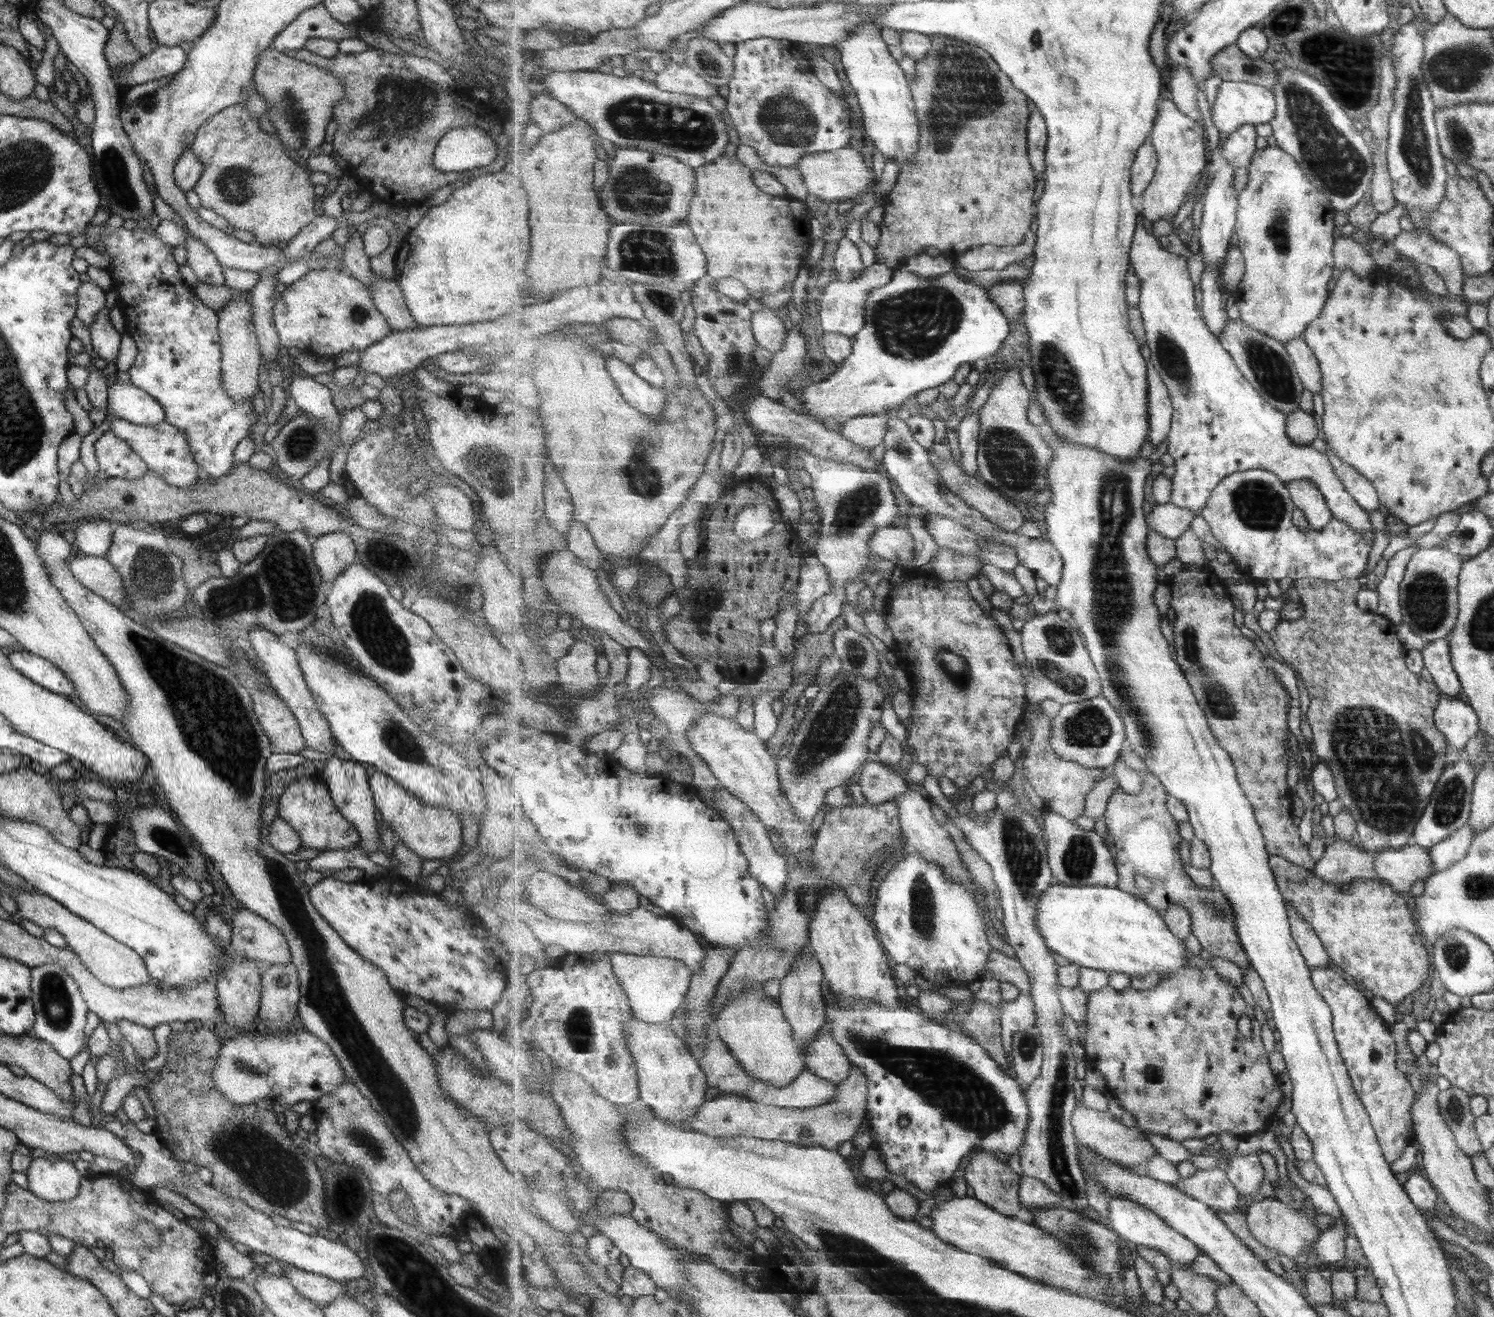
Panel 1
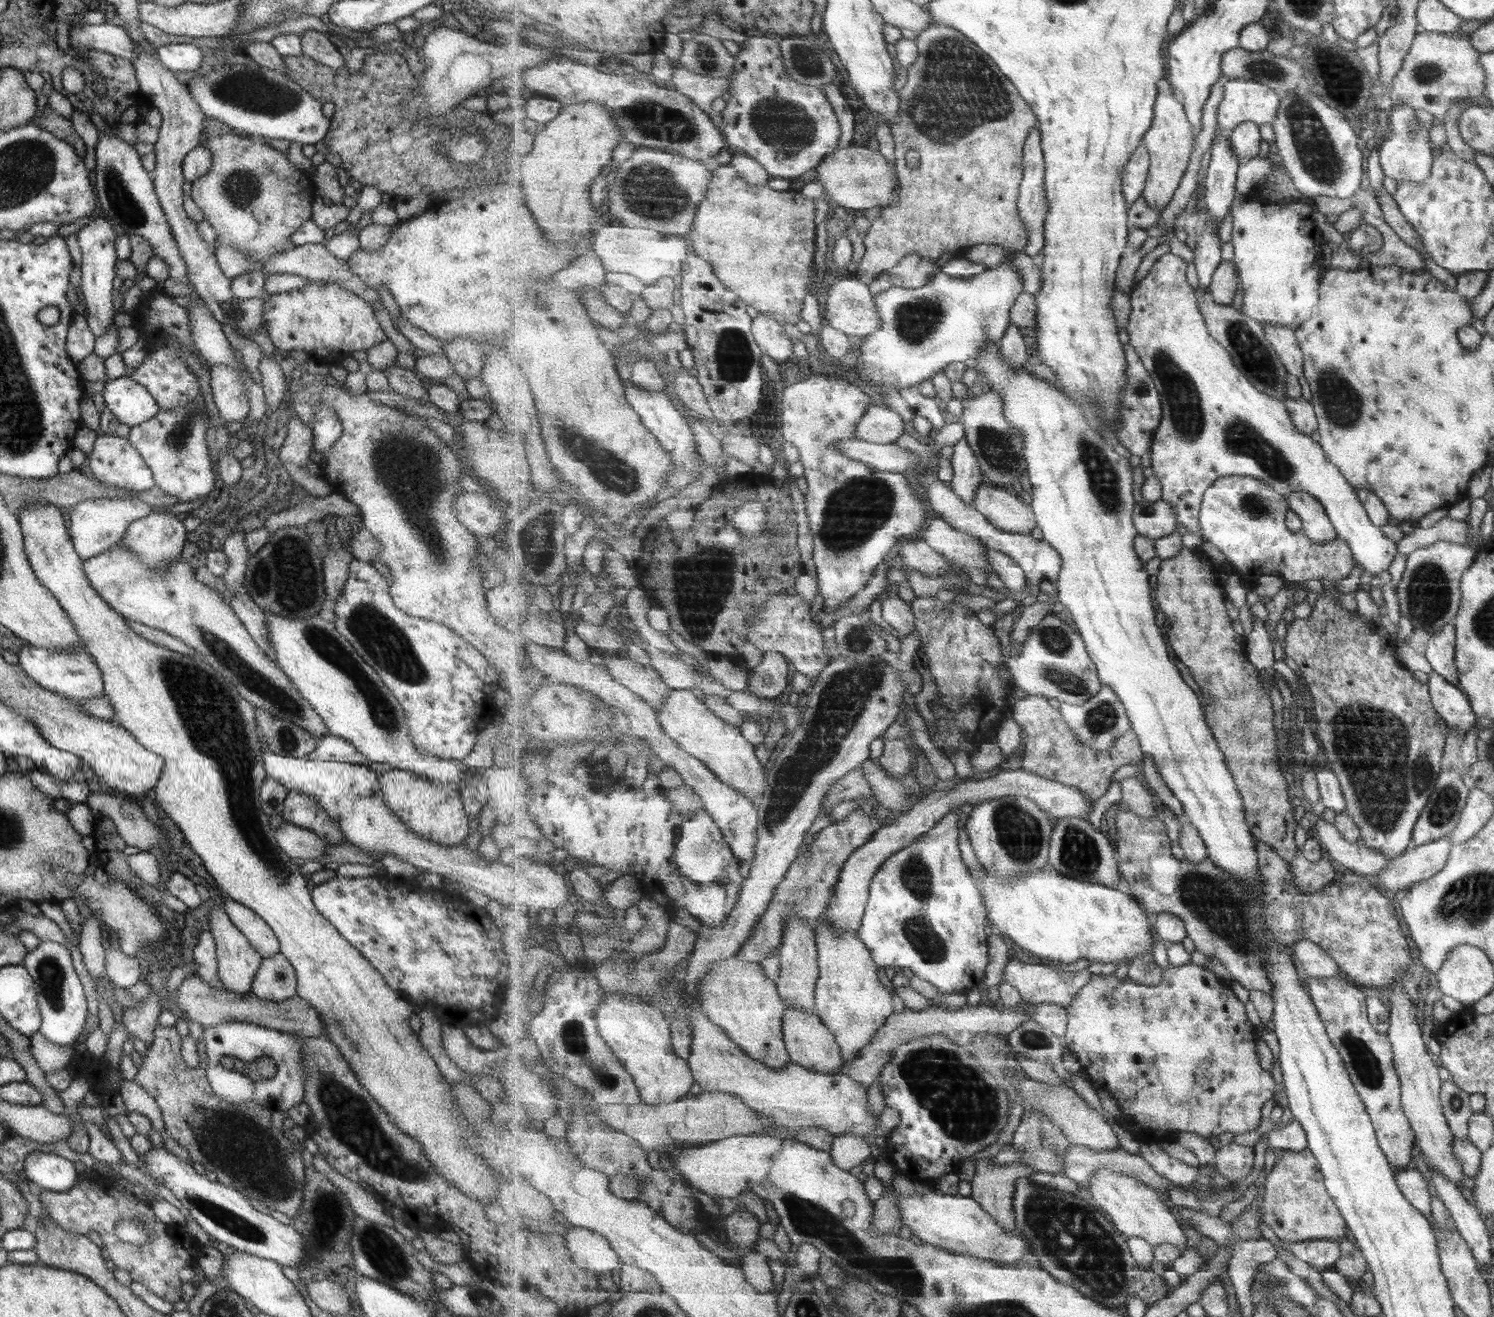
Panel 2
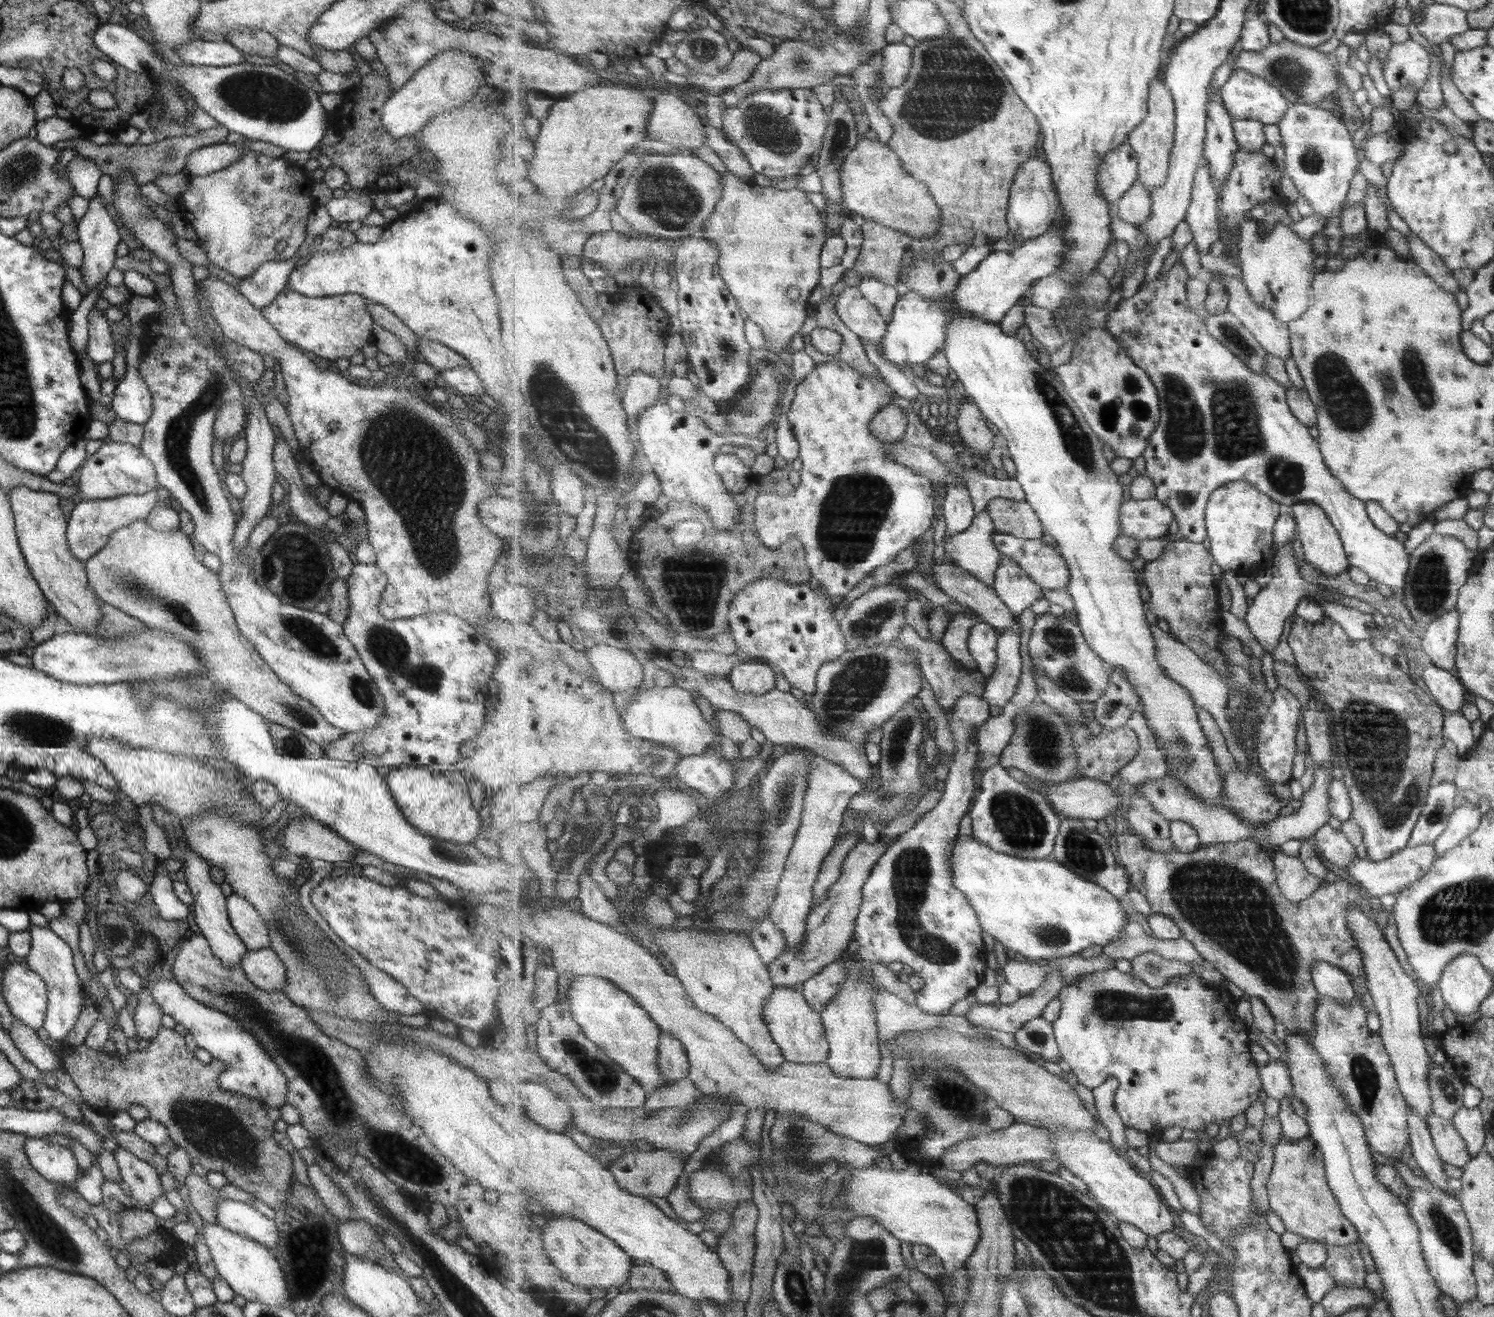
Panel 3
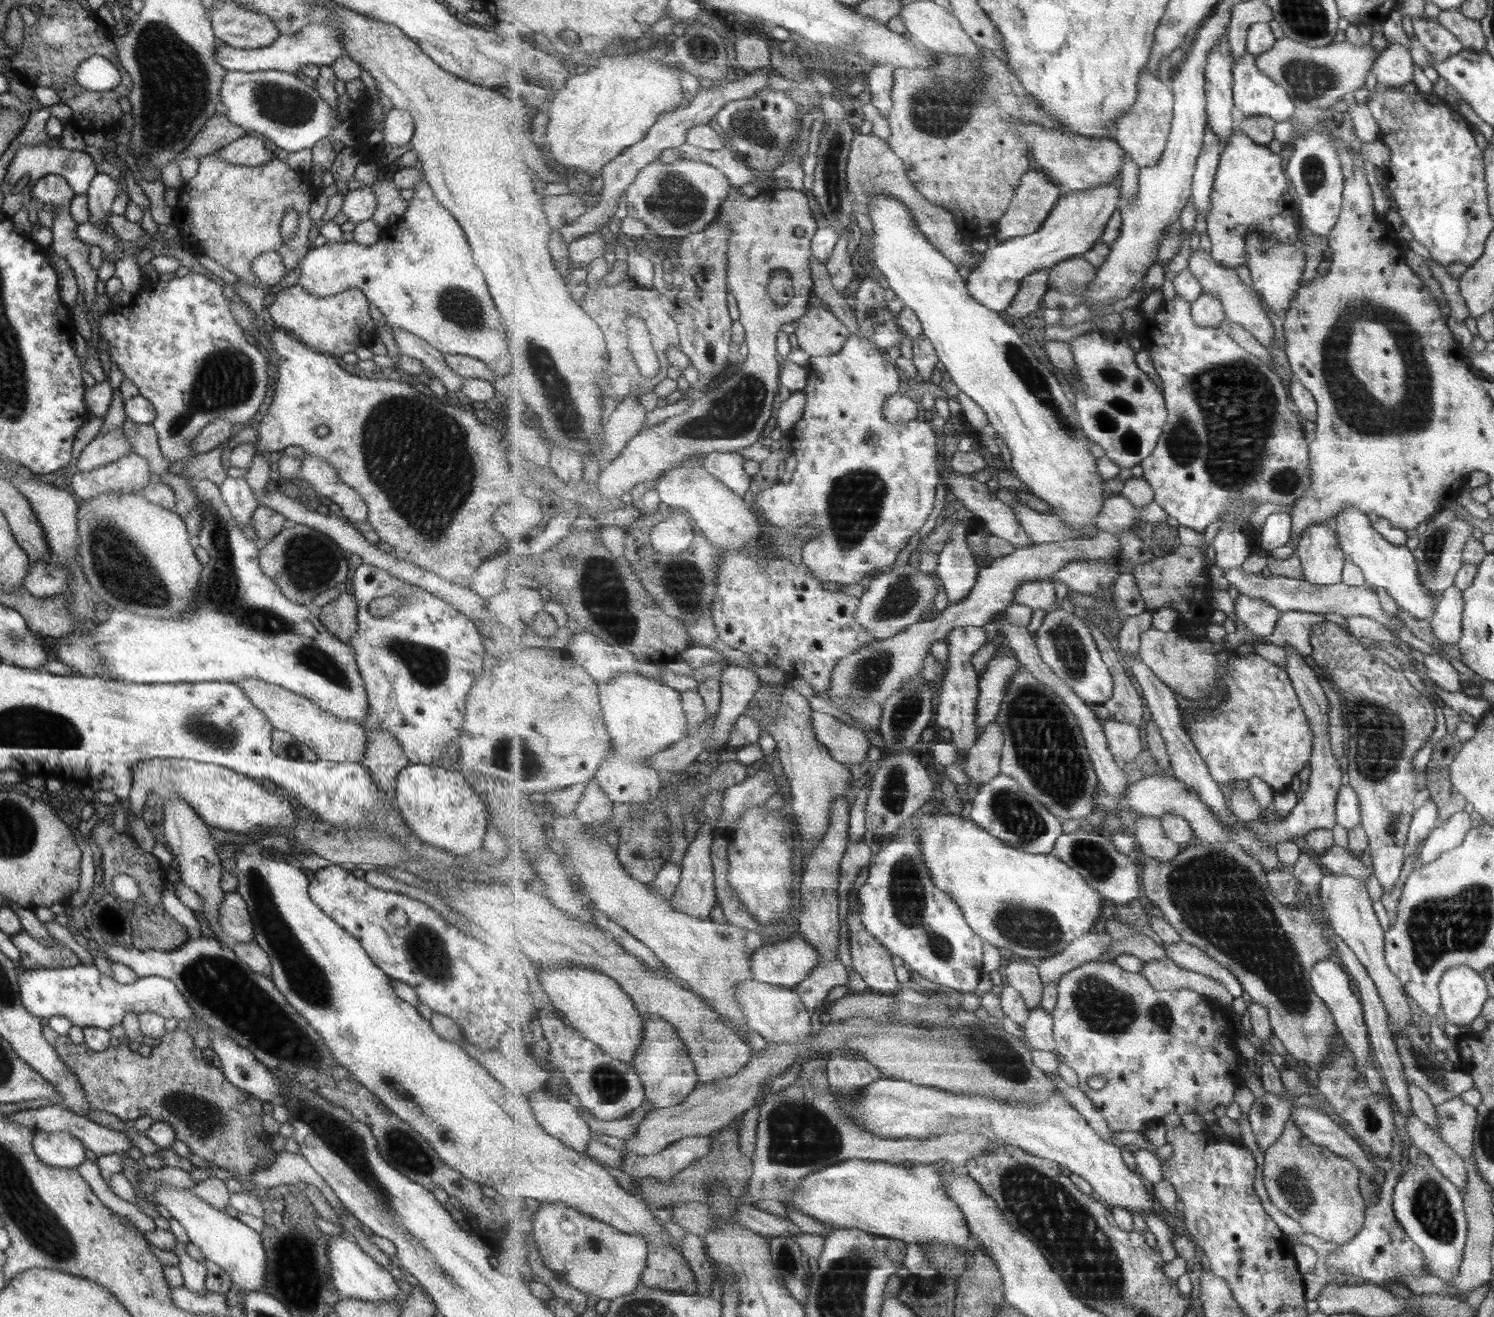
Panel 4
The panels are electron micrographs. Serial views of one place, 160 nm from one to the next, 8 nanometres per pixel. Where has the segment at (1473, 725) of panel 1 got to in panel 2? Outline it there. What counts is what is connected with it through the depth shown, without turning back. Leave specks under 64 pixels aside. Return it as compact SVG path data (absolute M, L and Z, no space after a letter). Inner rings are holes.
M1431 671L1426 683L1431 705L1437 717L1445 722L1449 730L1469 731L1473 728L1476 717L1471 711L1467 697L1463 692Z

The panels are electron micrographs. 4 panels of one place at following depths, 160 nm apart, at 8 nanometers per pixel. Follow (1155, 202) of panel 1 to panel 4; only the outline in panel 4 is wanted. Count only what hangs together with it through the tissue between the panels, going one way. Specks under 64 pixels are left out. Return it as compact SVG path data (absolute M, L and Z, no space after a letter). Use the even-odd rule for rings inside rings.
M1144 70L1140 74L1137 102L1129 109L1129 112L1115 121L1112 136L1140 168L1155 166L1161 160L1172 133L1175 104L1176 95L1165 82L1157 78L1157 74L1149 70Z

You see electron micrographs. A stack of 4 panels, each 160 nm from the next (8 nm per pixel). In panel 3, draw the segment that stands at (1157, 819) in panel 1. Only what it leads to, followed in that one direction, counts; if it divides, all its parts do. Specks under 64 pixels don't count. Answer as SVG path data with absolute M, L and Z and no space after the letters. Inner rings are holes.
M1132 828L1127 832L1125 831L1121 836L1116 837L1116 840L1118 842L1118 856L1120 857L1120 863L1128 870L1132 886L1147 898L1152 912L1170 916L1179 925L1182 936L1187 940L1190 940L1195 945L1195 948L1199 949L1203 959L1209 962L1210 966L1219 971L1224 977L1241 987L1241 990L1246 992L1247 997L1256 996L1262 998L1267 1003L1273 1016L1278 1020L1278 1022L1287 1028L1286 1032L1289 1032L1289 1035L1297 1033L1298 1035L1303 1035L1309 1039L1313 1033L1315 1027L1315 1010L1317 1004L1319 1004L1320 996L1320 993L1315 989L1315 984L1311 979L1311 968L1316 964L1316 962L1327 962L1328 964L1334 965L1343 970L1350 976L1364 976L1363 957L1359 955L1360 948L1356 945L1356 940L1352 937L1352 932L1348 929L1346 909L1349 908L1349 906L1356 906L1356 908L1367 914L1371 920L1380 924L1382 923L1383 915L1378 912L1375 902L1367 897L1362 899L1362 891L1357 892L1356 886L1349 884L1347 879L1341 879L1337 875L1336 879L1332 882L1322 882L1322 885L1318 886L1317 890L1314 890L1313 894L1304 901L1291 902L1291 900L1281 892L1278 883L1276 866L1274 863L1275 851L1267 849L1261 843L1246 840L1232 843L1201 845L1197 850L1196 857L1192 860L1187 860L1186 866L1181 867L1181 864L1179 864L1177 860L1171 862L1169 854L1167 854L1167 856L1165 856L1165 853L1161 854L1161 852L1157 854L1157 852L1151 851L1147 848L1145 842L1143 842L1143 837Z

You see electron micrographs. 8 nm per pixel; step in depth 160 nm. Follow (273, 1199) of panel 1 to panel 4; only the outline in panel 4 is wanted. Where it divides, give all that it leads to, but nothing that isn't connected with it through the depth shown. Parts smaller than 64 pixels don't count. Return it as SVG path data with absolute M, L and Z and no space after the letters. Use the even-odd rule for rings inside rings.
M47 1026L41 1032L76 1076L88 1108L103 1110L124 1122L148 1116L153 1122L167 1123L191 1155L230 1172L245 1190L261 1197L261 1189L249 1182L249 1177L260 1171L261 1157L270 1157L272 1152L271 1134L261 1127L261 1101L229 1084L220 1069L203 1059L187 1031L165 1031L146 1057L131 1051L124 1039L116 1047L95 1052L73 1044L67 1036L59 1036Z

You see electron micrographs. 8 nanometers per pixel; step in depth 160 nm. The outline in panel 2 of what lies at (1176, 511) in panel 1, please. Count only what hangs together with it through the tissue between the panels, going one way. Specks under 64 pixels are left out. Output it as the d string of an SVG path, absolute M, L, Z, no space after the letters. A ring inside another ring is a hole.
M1147 499L1139 501L1133 520L1138 534L1154 541L1173 534L1178 524L1174 508L1163 499L1157 502L1149 502Z

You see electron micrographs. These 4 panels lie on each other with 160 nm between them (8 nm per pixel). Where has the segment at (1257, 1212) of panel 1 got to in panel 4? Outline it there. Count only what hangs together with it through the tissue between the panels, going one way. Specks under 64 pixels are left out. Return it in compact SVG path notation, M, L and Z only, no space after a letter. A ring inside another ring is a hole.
M1289 1118L1282 1137L1264 1154L1264 1186L1275 1207L1300 1224L1305 1233L1325 1242L1347 1244L1364 1225L1364 1204L1358 1192L1359 1168L1313 1143Z

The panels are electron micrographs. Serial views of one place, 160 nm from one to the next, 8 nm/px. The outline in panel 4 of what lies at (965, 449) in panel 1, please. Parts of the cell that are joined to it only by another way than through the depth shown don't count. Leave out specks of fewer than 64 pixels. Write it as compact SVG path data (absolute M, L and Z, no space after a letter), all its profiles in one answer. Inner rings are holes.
M957 523L944 549L939 553L936 573L942 582L948 604L963 601L977 584L980 570L968 543L968 528Z

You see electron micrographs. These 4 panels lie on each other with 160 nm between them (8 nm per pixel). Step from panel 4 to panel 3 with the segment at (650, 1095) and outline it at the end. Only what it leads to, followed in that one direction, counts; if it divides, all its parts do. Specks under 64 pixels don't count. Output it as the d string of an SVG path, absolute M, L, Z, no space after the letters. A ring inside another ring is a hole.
M663 1033L660 1036L659 1066L662 1075L668 1080L668 1084L689 1076L688 1050L676 1035Z

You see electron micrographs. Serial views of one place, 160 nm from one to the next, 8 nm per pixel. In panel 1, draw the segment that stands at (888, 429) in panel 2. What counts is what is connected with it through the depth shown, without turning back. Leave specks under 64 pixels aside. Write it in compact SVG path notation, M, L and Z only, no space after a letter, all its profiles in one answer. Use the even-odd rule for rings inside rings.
M869 414L842 421L841 432L861 448L884 444L888 434L890 414Z

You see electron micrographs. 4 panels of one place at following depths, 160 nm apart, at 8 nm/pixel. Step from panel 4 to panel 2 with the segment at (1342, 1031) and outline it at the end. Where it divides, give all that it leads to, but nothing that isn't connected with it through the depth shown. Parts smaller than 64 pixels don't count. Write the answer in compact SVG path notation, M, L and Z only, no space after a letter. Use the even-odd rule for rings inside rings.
M1301 939L1294 946L1294 953L1299 969L1303 974L1313 978L1337 977L1339 969L1326 952L1310 940Z

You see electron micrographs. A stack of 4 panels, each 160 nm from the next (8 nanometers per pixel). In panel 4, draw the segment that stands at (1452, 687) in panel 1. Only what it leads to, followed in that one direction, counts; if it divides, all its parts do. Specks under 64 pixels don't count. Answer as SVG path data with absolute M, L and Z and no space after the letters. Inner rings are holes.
M1451 585L1441 593L1432 618L1428 620L1433 636L1439 642L1456 643L1460 637L1461 617L1461 591Z

